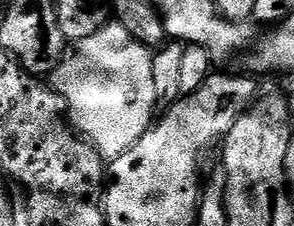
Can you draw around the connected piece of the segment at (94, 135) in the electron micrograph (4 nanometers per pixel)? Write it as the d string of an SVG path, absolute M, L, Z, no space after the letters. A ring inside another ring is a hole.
M110 22L89 38L76 41L57 67L55 87L67 105L68 119L106 161L111 162L127 154L127 150L131 150L131 146L135 146L135 142L139 142L139 138L143 138L143 134L154 123L159 105L155 98L155 81L151 75L152 61L153 52L150 49L127 34L122 24Z

